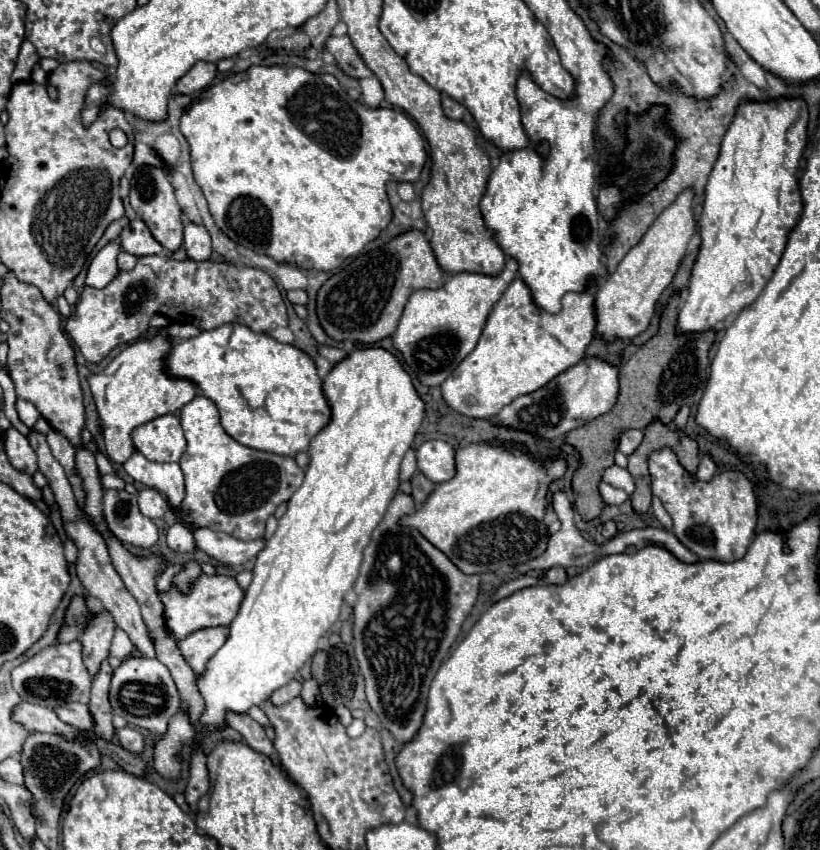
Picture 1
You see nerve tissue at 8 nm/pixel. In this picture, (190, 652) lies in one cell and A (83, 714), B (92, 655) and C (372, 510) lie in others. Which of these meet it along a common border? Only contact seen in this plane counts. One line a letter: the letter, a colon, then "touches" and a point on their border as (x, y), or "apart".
A: apart
B: apart
C: touches (215, 653)

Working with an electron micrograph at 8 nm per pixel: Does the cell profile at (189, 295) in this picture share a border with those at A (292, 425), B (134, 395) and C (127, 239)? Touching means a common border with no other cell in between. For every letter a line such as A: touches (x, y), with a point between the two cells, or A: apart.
A: touches (237, 323)
B: touches (136, 340)
C: touches (151, 255)

